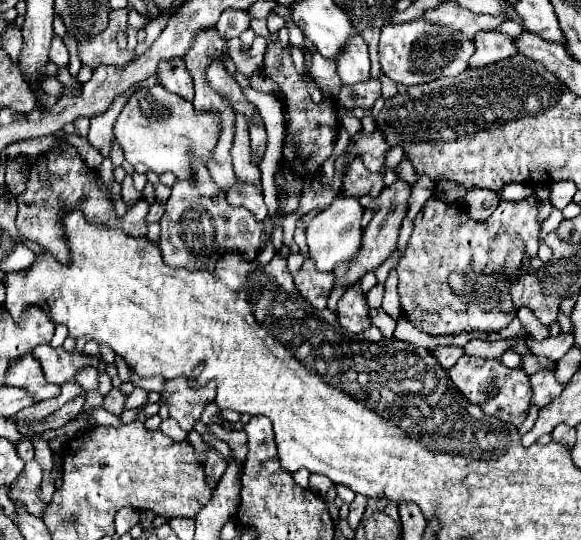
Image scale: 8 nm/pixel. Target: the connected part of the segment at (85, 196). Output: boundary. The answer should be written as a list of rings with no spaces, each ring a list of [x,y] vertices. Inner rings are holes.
[[[63,130],[55,132],[55,144],[59,148],[51,148],[51,150],[39,154],[35,160],[31,160],[31,174],[27,178],[27,190],[21,196],[17,196],[17,206],[19,206],[17,228],[19,228],[21,236],[45,246],[51,254],[55,254],[55,258],[67,260],[67,256],[65,256],[67,246],[63,242],[63,232],[59,228],[59,218],[61,218],[63,210],[81,210],[83,216],[87,220],[91,220],[91,224],[107,224],[107,226],[121,228],[131,236],[146,236],[145,216],[149,212],[149,204],[145,200],[139,200],[133,205],[133,208],[128,209],[126,216],[119,220],[115,216],[115,206],[113,206],[107,190],[101,190],[97,184],[97,174],[81,160],[75,146],[63,142],[63,136],[65,136]],[[39,164],[45,164],[45,168],[49,170],[49,184],[41,178],[39,168],[37,168]]]

